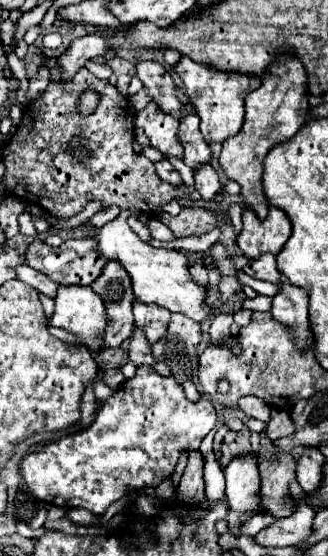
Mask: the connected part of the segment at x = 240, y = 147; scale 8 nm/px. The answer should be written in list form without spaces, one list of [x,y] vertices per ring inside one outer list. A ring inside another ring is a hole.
[[[285,56],[273,62],[269,74],[263,76],[261,86],[247,94],[245,98],[245,124],[237,136],[223,142],[223,150],[219,156],[219,166],[227,174],[229,180],[241,186],[241,198],[245,208],[253,210],[259,220],[267,218],[269,204],[263,194],[263,158],[277,142],[289,140],[307,120],[307,74],[295,56]]]

